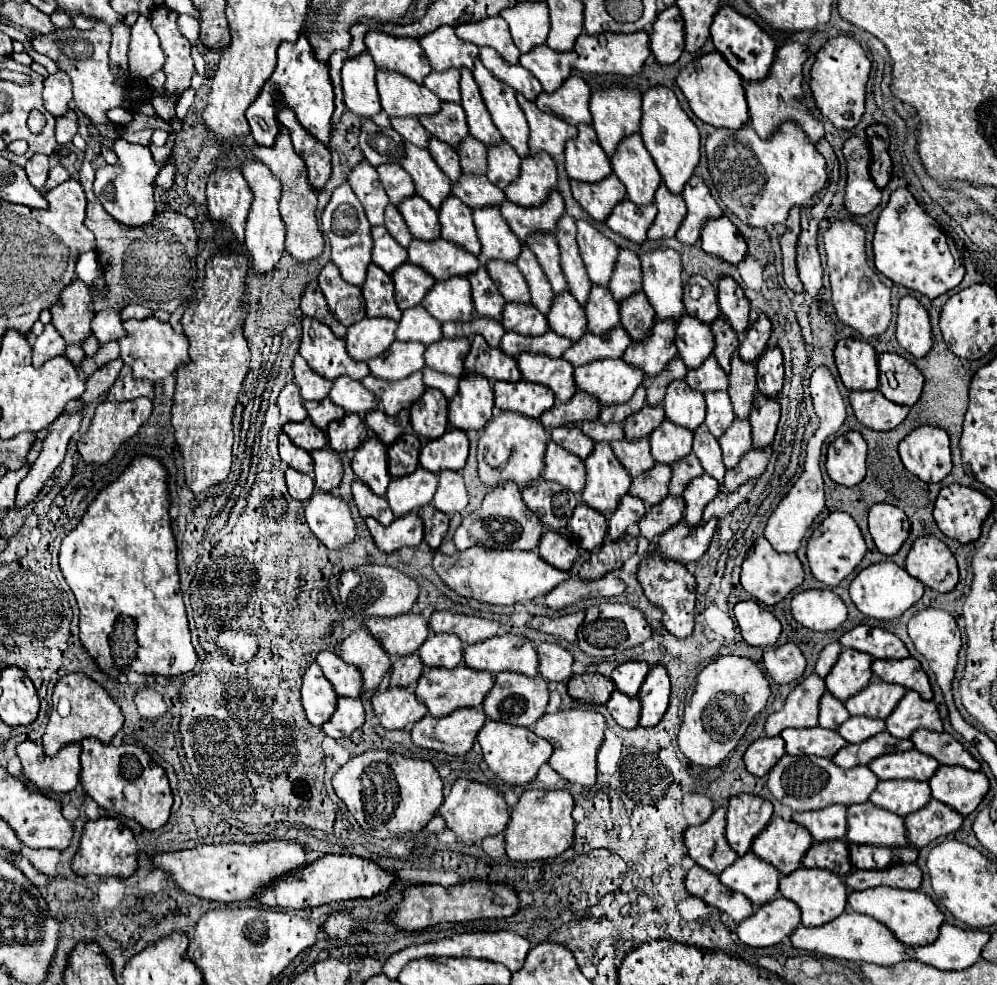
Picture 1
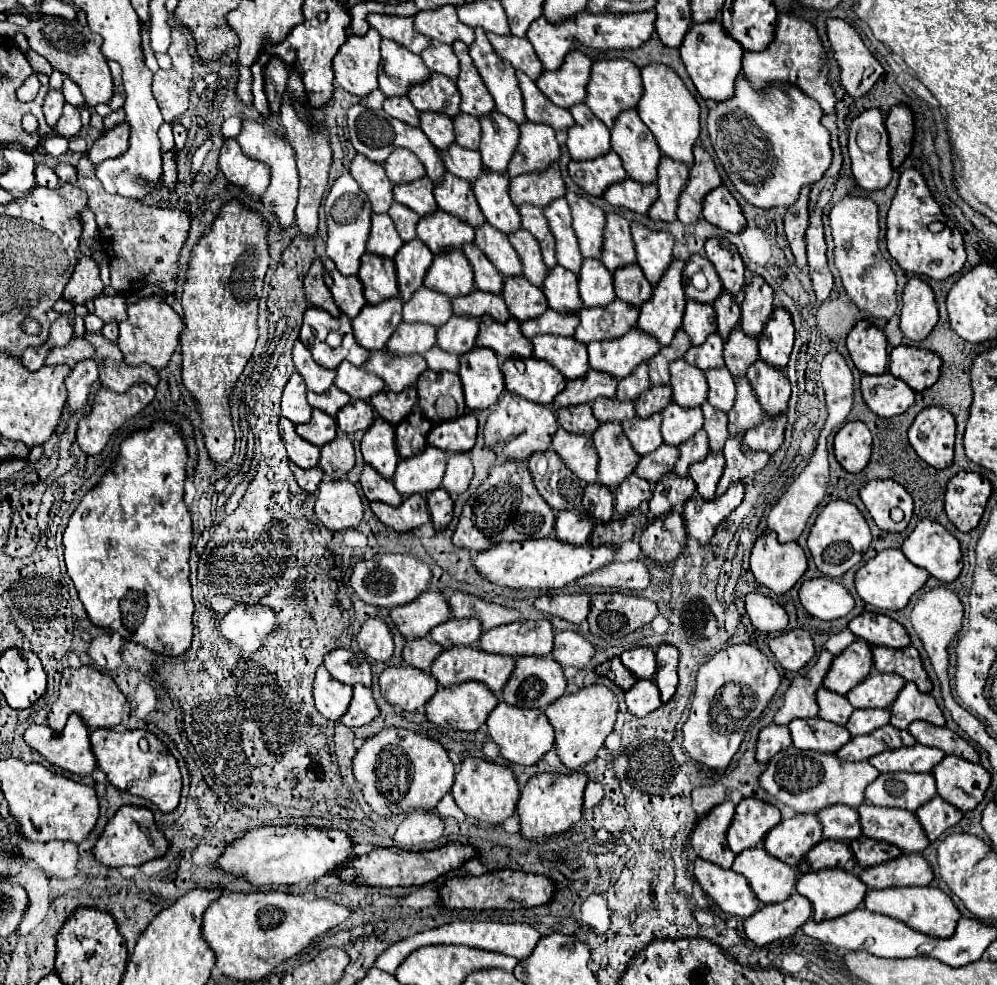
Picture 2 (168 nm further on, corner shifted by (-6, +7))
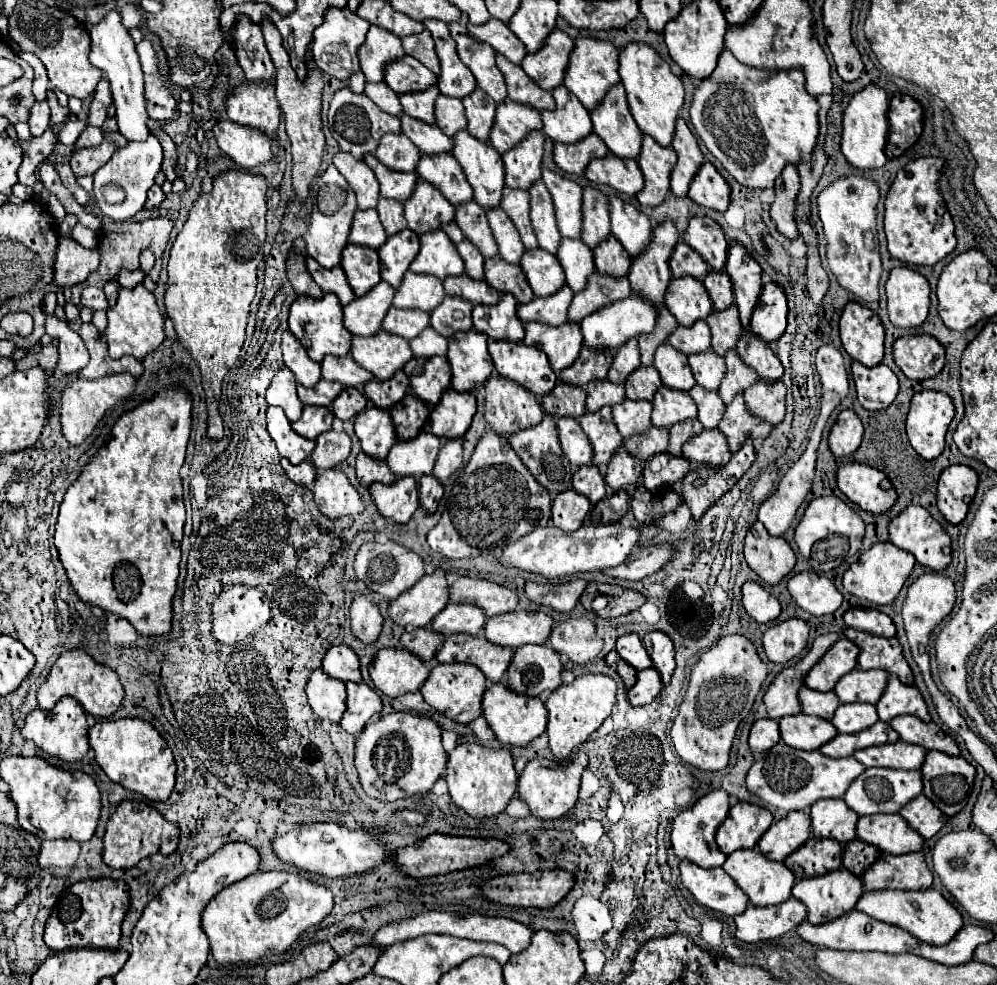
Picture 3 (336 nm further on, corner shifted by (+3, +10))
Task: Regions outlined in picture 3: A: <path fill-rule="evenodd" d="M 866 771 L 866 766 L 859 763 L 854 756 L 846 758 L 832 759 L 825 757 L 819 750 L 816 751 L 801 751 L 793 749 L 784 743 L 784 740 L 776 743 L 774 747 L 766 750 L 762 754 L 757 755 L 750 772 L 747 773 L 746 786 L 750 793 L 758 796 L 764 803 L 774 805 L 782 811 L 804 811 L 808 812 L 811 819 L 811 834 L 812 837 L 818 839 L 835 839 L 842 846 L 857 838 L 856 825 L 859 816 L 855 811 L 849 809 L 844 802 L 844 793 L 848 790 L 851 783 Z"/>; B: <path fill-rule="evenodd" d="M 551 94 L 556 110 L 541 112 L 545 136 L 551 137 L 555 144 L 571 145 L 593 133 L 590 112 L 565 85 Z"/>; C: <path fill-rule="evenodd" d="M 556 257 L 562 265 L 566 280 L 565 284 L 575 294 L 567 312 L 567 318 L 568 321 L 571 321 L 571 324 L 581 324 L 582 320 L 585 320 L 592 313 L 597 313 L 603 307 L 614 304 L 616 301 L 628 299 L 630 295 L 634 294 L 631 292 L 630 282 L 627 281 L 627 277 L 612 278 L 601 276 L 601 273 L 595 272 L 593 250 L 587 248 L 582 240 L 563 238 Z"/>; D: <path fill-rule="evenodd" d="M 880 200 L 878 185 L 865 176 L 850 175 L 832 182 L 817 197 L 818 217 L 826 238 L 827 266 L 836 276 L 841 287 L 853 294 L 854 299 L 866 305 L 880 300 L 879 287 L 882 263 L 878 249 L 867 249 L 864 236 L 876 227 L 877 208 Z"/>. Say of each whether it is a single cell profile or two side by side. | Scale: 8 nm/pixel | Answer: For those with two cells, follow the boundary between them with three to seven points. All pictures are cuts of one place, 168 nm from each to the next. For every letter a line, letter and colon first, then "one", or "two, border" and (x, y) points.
A: two, border (842, 798), (819, 798), (808, 811)
B: one
C: two, border (594, 271), (588, 277), (587, 285), (575, 294)
D: one

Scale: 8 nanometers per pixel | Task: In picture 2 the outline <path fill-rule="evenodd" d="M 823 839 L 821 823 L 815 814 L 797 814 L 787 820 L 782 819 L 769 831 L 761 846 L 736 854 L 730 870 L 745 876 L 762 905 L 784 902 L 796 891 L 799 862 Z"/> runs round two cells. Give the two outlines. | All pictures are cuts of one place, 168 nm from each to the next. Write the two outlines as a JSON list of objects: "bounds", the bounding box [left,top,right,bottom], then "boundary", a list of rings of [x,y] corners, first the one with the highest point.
[{"bounds":[762,814,823,869],"boundary":[[[797,814],[787,820],[782,819],[775,828],[772,828],[766,835],[762,846],[771,857],[778,858],[781,862],[792,866],[793,869],[797,869],[799,862],[807,855],[807,852],[823,839],[821,823],[815,814]]]},{"bounds":[730,845,797,905],"boundary":[[[762,845],[736,854],[730,870],[745,876],[762,905],[784,902],[796,891],[797,869],[771,857]]]}]

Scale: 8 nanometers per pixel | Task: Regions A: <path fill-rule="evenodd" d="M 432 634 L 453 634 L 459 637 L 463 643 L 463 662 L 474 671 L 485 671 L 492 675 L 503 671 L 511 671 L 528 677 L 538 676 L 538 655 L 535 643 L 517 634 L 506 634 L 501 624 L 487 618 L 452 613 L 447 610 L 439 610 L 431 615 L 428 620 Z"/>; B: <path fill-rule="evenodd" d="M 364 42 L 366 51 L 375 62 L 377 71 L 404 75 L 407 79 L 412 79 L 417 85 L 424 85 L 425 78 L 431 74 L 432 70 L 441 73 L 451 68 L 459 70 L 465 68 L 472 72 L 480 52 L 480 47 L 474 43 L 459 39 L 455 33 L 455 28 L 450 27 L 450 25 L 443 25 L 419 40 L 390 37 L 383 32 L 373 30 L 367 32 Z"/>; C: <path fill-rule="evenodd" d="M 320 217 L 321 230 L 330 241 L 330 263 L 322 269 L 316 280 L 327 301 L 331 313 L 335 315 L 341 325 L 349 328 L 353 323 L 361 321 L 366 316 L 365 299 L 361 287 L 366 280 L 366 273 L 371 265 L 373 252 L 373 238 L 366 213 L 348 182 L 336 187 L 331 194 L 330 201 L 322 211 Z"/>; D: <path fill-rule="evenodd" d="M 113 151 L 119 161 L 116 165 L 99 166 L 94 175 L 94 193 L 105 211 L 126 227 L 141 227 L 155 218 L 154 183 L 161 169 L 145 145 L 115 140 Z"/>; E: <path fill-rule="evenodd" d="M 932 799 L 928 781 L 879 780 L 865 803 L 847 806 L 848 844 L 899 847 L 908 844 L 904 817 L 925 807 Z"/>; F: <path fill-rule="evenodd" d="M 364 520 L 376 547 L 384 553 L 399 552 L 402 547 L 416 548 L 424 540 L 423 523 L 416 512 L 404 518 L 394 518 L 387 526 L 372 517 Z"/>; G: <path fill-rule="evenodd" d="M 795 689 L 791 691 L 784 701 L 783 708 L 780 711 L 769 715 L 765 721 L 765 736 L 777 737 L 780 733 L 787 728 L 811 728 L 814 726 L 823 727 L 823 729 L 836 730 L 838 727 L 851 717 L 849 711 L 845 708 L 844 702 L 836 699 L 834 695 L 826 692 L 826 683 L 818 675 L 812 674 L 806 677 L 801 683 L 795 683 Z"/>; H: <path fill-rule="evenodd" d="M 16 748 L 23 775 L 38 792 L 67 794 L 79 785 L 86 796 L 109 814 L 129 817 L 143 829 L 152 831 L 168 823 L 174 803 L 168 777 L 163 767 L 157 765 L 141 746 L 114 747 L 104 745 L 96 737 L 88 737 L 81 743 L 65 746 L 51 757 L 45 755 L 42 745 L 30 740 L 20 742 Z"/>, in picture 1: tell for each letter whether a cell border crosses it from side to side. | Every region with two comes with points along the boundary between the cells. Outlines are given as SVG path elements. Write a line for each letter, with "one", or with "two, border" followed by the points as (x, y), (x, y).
A: two, border (503, 632), (483, 640), (464, 646)
B: two, border (419, 40), (421, 50), (432, 69)
C: two, border (330, 262), (337, 267), (342, 278), (360, 287)
D: one
E: two, border (868, 800), (886, 810), (895, 812), (903, 818)
F: one
G: two, border (825, 691), (820, 696), (818, 703), (818, 725)
H: two, border (80, 743), (79, 764), (79, 784)

